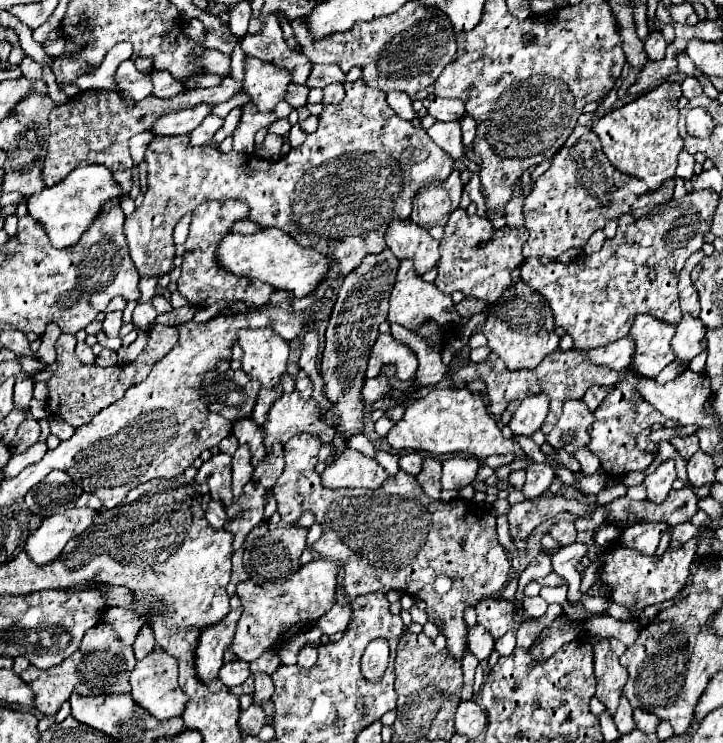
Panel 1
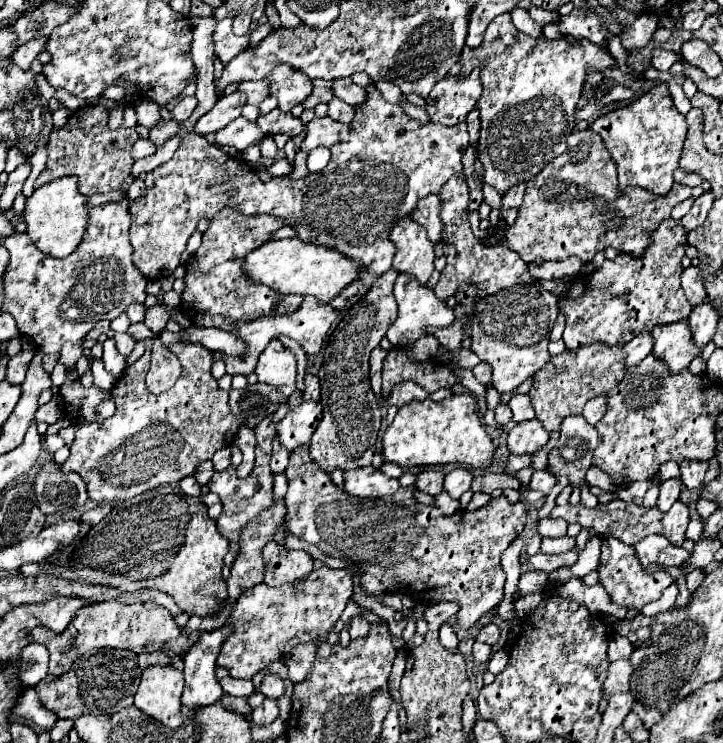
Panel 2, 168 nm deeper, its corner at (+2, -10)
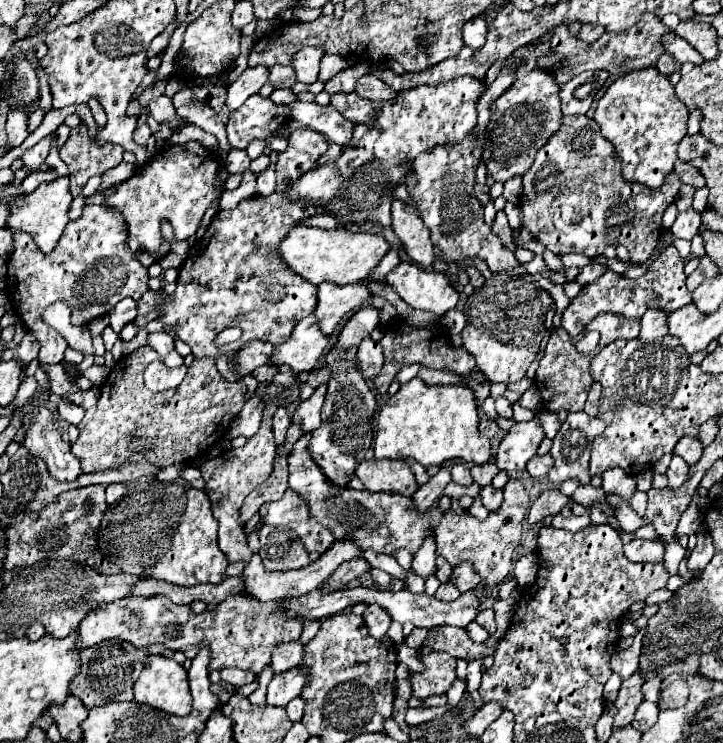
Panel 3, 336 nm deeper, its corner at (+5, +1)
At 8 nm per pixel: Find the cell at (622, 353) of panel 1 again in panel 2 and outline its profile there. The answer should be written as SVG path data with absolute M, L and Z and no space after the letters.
M642 333L636 335L630 343L624 345L624 351L628 355L628 367L634 367L636 363L640 363L648 353L652 353L652 335L650 333Z

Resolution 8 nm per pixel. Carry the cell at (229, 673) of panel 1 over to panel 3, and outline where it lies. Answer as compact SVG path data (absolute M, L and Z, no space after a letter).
M225 668L221 670L221 678L223 682L229 682L231 686L239 688L245 684L251 684L255 680L255 674L251 670L239 670L239 668Z

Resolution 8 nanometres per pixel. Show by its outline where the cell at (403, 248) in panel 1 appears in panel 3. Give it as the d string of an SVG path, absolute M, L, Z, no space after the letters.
M393 200L391 216L393 216L393 232L401 240L401 246L407 252L407 256L417 266L429 268L435 258L433 242L419 212L401 200Z

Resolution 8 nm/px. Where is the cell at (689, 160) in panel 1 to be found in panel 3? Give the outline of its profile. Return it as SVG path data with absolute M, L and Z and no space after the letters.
M677 160L675 162L675 174L681 176L681 182L683 184L691 184L693 188L705 186L705 178L701 176L701 172L697 172L697 168L693 168L691 164L687 164L683 160Z

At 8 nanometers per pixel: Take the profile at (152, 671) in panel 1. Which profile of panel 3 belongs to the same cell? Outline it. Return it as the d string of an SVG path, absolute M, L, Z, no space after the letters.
M149 656L141 676L135 682L135 700L175 716L191 712L191 694L187 670L173 658Z

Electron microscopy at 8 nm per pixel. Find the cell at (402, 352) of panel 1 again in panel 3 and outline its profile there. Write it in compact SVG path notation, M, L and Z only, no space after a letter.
M365 338L365 340L359 344L357 360L359 360L359 368L361 368L361 372L363 372L365 378L377 376L377 372L381 372L381 366L383 366L381 344L375 342L373 338Z

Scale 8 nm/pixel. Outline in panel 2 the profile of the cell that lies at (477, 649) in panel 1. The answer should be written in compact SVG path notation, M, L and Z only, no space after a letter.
M480 641L474 643L474 647L472 647L472 657L474 657L474 661L484 663L484 661L490 659L490 655L492 655L492 647L490 647L490 645L480 643Z

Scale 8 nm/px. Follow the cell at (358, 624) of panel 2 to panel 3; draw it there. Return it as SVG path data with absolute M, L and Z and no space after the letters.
M369 604L367 610L363 612L363 620L365 620L365 626L369 628L369 634L375 638L381 638L389 630L391 616L383 608L379 608L377 604Z

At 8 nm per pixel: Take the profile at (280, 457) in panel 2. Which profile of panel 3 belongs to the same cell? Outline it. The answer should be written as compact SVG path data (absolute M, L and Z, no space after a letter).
M277 408L275 416L273 416L273 434L275 434L275 444L281 446L285 442L285 432L289 428L291 420L289 420L289 414L285 408Z

